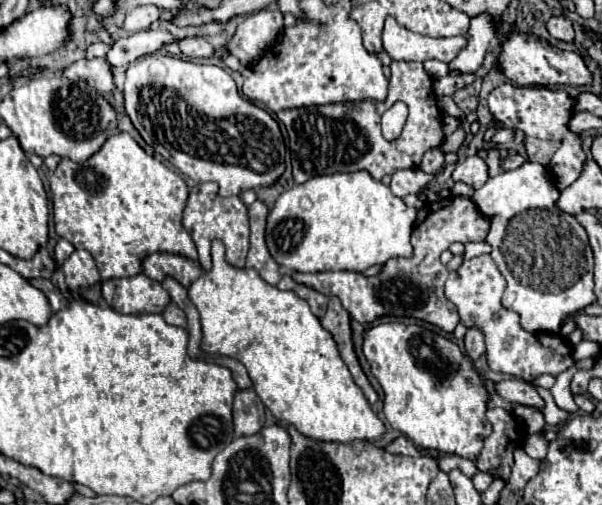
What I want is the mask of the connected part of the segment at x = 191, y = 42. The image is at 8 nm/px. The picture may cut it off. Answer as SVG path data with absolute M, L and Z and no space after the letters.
M185 36L179 38L179 50L189 58L205 58L213 54L213 46L199 36Z

